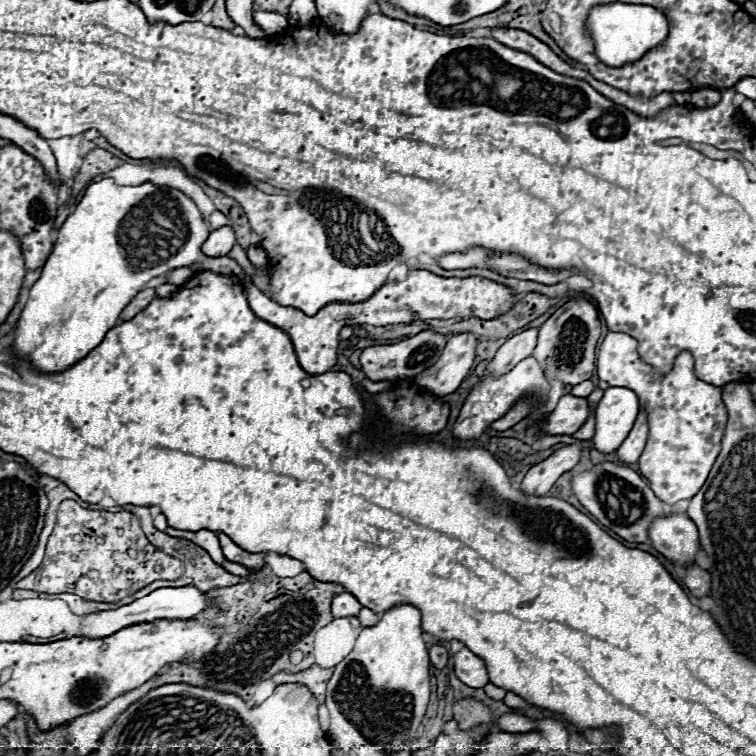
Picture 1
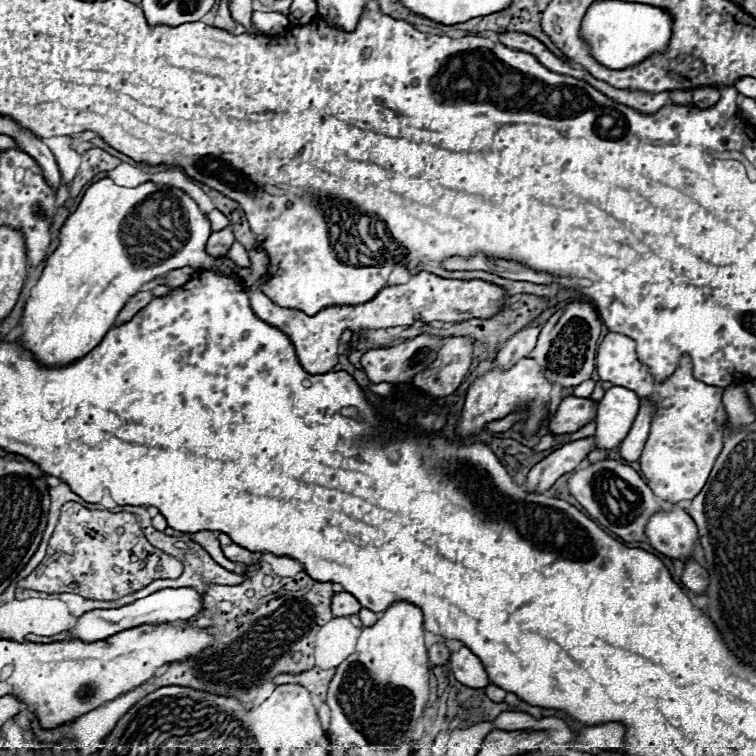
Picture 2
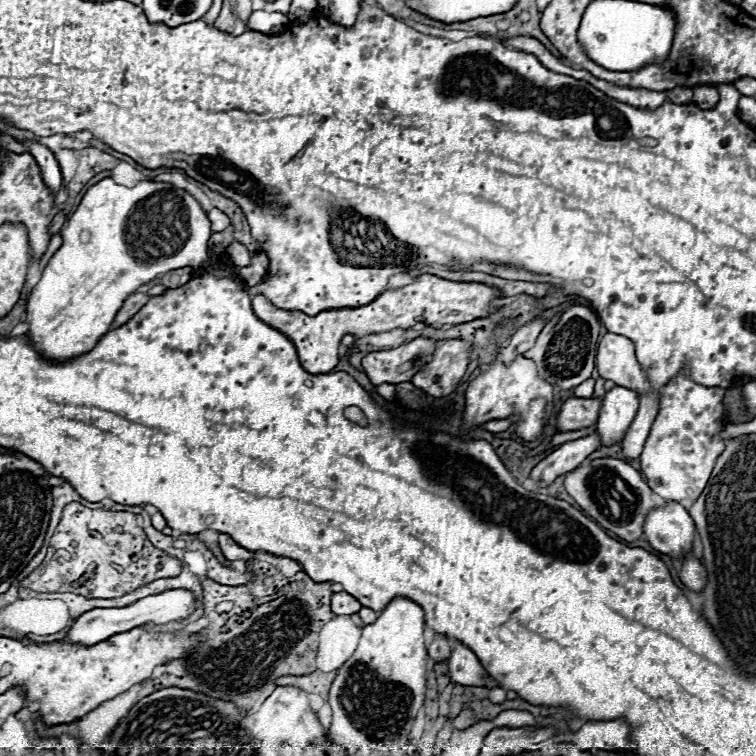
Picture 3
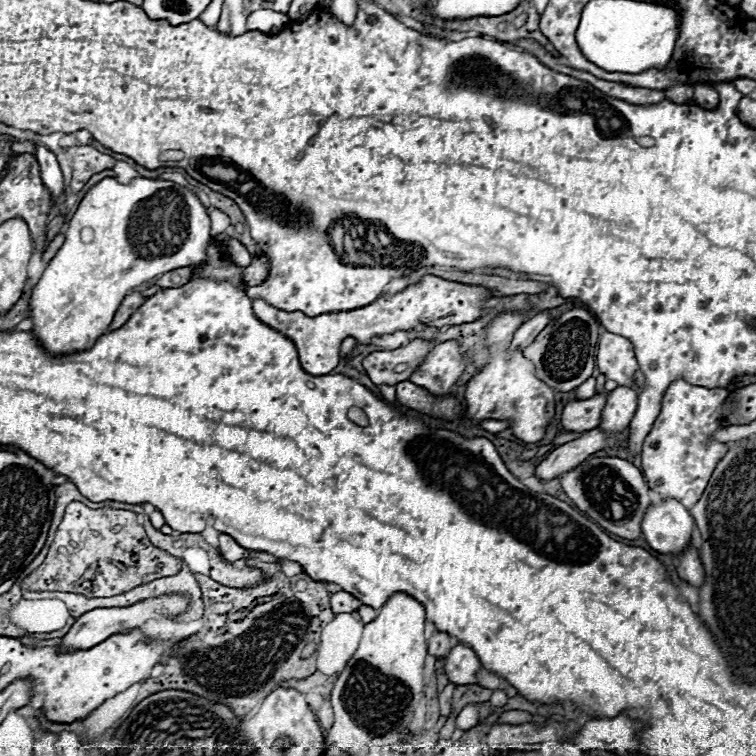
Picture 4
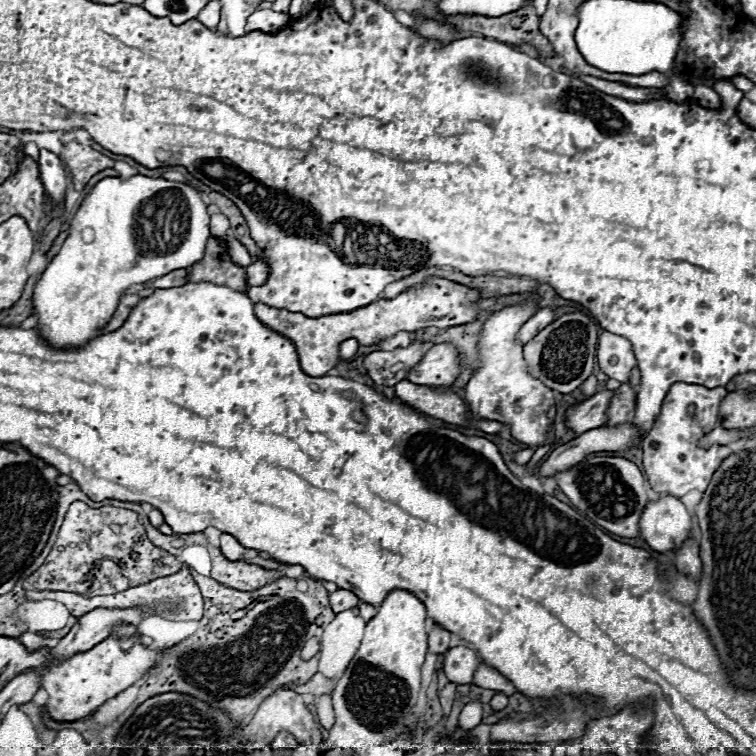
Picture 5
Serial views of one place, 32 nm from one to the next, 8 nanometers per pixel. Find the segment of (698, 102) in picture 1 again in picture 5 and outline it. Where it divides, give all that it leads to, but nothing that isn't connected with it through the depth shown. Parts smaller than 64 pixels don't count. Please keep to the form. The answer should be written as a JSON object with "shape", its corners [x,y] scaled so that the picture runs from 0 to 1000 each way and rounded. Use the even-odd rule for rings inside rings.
{"shape":[[[921,114],[921,122],[918,122],[918,130],[926,140],[931,143],[939,143],[939,146],[947,146],[955,140],[955,132],[952,127],[939,116],[939,114]]]}

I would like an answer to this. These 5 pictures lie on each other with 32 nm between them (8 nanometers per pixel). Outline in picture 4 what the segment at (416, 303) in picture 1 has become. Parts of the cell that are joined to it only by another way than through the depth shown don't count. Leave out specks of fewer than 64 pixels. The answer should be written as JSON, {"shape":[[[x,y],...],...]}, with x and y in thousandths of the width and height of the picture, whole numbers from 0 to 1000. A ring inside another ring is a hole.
{"shape":[[[561,365],[553,376],[540,378],[521,392],[503,392],[497,399],[460,413],[439,413],[439,415],[423,415],[418,421],[407,421],[399,413],[378,413],[378,410],[360,407],[357,402],[349,402],[349,397],[336,397],[336,413],[349,429],[376,442],[378,447],[386,447],[397,471],[397,481],[407,495],[429,497],[450,479],[447,471],[450,452],[460,444],[468,444],[479,455],[489,455],[489,450],[497,444],[521,442],[524,437],[548,437],[553,429],[577,431],[577,434],[616,429],[638,418],[640,413],[638,402],[646,394],[648,389],[643,381],[595,373],[579,365]]]}

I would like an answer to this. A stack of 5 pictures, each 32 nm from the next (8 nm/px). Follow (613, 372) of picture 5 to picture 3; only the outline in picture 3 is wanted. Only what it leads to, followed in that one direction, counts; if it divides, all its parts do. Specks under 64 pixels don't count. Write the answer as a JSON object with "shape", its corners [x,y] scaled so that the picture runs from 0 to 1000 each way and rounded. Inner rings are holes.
{"shape":[[[807,439],[796,444],[788,468],[788,487],[799,503],[810,503],[817,511],[825,508],[844,521],[852,521],[860,513],[852,489],[841,479],[839,455],[828,444]]]}

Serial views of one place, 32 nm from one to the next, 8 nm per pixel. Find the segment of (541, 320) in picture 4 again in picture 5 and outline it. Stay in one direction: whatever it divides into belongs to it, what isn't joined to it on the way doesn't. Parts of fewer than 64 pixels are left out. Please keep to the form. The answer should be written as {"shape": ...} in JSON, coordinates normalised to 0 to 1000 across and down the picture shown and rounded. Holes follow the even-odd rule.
{"shape":[[[717,407],[712,410],[690,434],[688,434],[688,442],[685,442],[685,450],[690,455],[696,455],[698,450],[704,450],[714,437],[720,437],[725,429],[730,429],[735,423],[733,418],[733,407]]]}

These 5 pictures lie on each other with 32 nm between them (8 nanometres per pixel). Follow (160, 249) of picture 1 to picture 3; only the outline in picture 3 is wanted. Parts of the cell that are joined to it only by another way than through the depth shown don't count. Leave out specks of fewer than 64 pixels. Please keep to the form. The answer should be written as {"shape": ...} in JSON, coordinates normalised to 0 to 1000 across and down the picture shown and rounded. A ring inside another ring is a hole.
{"shape":[[[138,235],[111,257],[106,272],[79,310],[85,320],[66,341],[53,373],[42,381],[34,421],[40,429],[37,447],[63,476],[90,476],[90,471],[106,471],[122,463],[132,444],[146,437],[159,402],[188,376],[233,354],[272,354],[278,344],[275,317],[280,307],[272,280],[254,257],[222,241],[185,238],[180,246],[169,249],[153,243],[148,235]]]}

